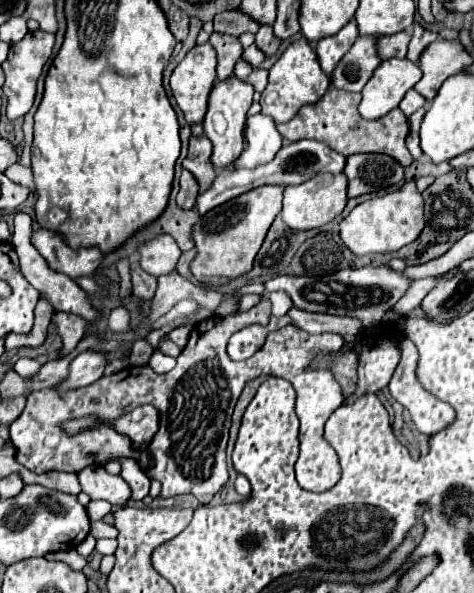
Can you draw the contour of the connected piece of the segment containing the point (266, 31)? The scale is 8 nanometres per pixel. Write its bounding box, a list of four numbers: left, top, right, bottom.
[256,25,280,57]

